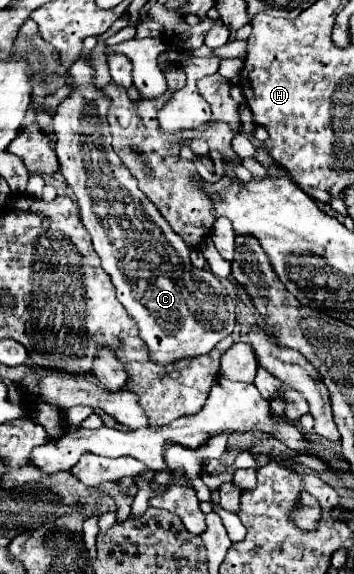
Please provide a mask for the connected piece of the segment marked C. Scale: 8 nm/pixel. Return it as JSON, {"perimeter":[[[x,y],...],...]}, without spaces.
{"perimeter":[[[80,58],[72,64],[70,74],[74,78],[72,94],[58,106],[54,116],[56,132],[56,154],[60,160],[60,172],[66,178],[66,184],[76,194],[76,204],[80,212],[80,222],[92,236],[94,250],[102,260],[104,272],[112,278],[120,304],[128,314],[138,320],[140,338],[150,350],[150,358],[156,364],[172,364],[180,358],[194,358],[210,352],[222,338],[232,334],[234,318],[234,298],[230,296],[226,284],[208,270],[198,270],[192,266],[188,254],[190,248],[186,242],[170,228],[170,224],[158,214],[156,206],[138,190],[138,184],[122,166],[120,158],[110,146],[110,132],[106,122],[106,110],[110,100],[92,84],[92,66],[90,58]]]}

